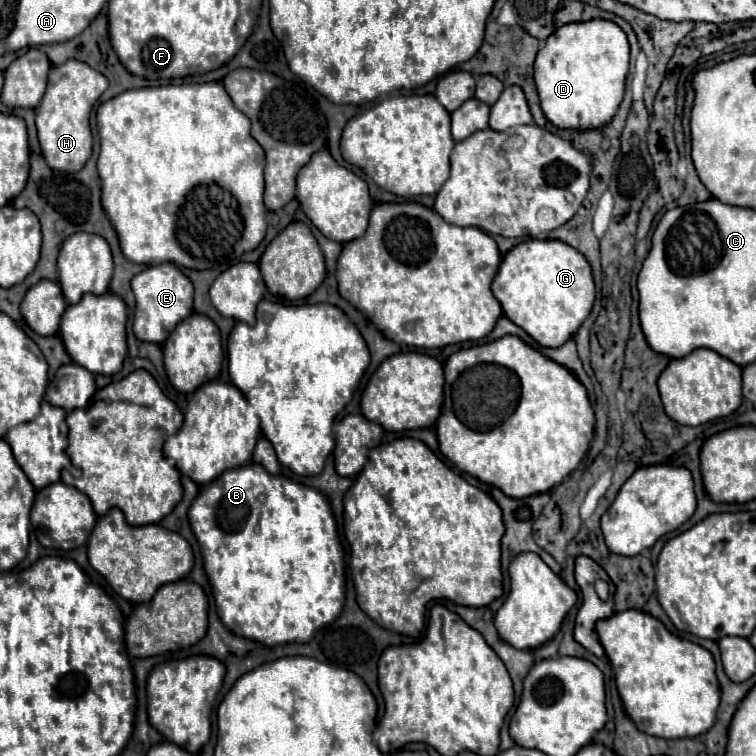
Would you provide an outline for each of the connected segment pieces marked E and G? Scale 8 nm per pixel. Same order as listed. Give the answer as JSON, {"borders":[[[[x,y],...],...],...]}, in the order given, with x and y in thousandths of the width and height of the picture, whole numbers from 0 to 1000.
{"borders":[[[[226,347],[192,354],[176,368],[173,381],[181,397],[176,439],[187,452],[216,455],[218,447],[231,437],[231,431],[255,413],[255,376]]],[[[697,317],[673,331],[649,384],[665,405],[665,415],[721,460],[745,458],[774,426],[787,397],[779,347],[771,336],[737,317]]]]}

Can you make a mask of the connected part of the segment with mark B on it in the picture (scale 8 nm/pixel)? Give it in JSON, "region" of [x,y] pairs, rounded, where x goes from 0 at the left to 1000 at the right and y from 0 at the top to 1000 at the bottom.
{"region":[[[337,611],[308,619],[295,624],[284,638],[269,643],[269,648],[263,651],[263,656],[258,659],[258,664],[250,672],[250,690],[253,698],[261,709],[261,717],[266,722],[266,733],[269,733],[269,746],[271,746],[271,757],[274,765],[282,775],[282,786],[284,786],[284,802],[287,802],[287,812],[292,817],[292,823],[313,841],[353,852],[353,854],[364,854],[364,852],[382,852],[382,849],[409,849],[414,844],[414,839],[433,828],[435,823],[440,823],[446,817],[446,812],[454,804],[454,775],[456,775],[456,746],[454,746],[454,725],[446,714],[446,698],[443,698],[443,688],[435,672],[435,664],[430,661],[430,656],[425,651],[419,651],[417,646],[401,643],[388,638],[385,632],[377,630],[361,630],[356,627],[348,616],[340,616]]]}

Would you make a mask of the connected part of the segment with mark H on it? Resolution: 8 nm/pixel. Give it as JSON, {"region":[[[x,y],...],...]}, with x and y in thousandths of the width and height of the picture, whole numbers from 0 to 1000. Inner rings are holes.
{"region":[[[89,79],[86,85],[67,90],[60,127],[46,146],[54,201],[67,225],[102,228],[118,212],[123,198],[118,151],[131,127],[142,119],[142,114],[144,108],[134,95],[102,79]]]}

